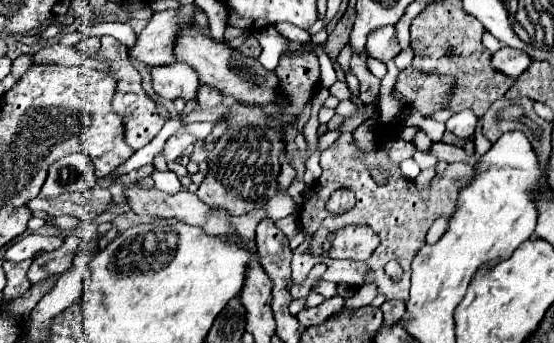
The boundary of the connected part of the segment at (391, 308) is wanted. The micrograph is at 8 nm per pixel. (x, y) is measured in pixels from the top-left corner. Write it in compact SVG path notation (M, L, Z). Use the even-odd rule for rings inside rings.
M401 300L383 302L381 304L381 312L383 312L385 326L393 326L395 322L399 322L405 316L405 302L401 302Z

